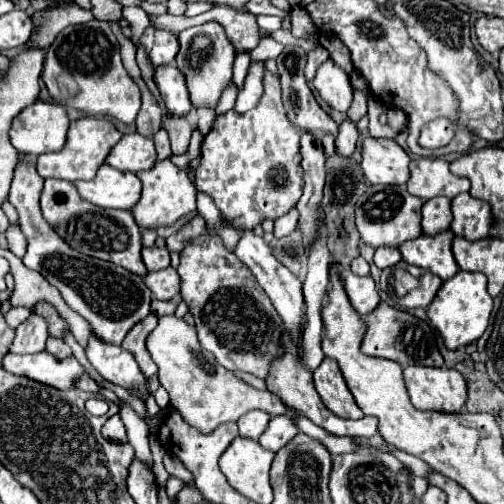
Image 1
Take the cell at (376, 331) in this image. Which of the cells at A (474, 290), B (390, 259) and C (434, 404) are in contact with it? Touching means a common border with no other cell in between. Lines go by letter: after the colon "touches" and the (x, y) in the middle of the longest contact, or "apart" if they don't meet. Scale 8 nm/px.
A: touches (433, 327)
B: apart
C: touches (423, 365)

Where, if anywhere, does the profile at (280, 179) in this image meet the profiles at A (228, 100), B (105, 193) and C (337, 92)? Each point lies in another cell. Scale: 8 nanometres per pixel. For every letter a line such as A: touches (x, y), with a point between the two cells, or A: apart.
A: touches (224, 112)
B: apart
C: apart

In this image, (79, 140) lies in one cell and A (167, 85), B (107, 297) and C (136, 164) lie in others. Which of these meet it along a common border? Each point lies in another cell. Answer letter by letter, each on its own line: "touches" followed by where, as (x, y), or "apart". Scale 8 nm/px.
A: apart
B: touches (36, 171)
C: touches (111, 148)

